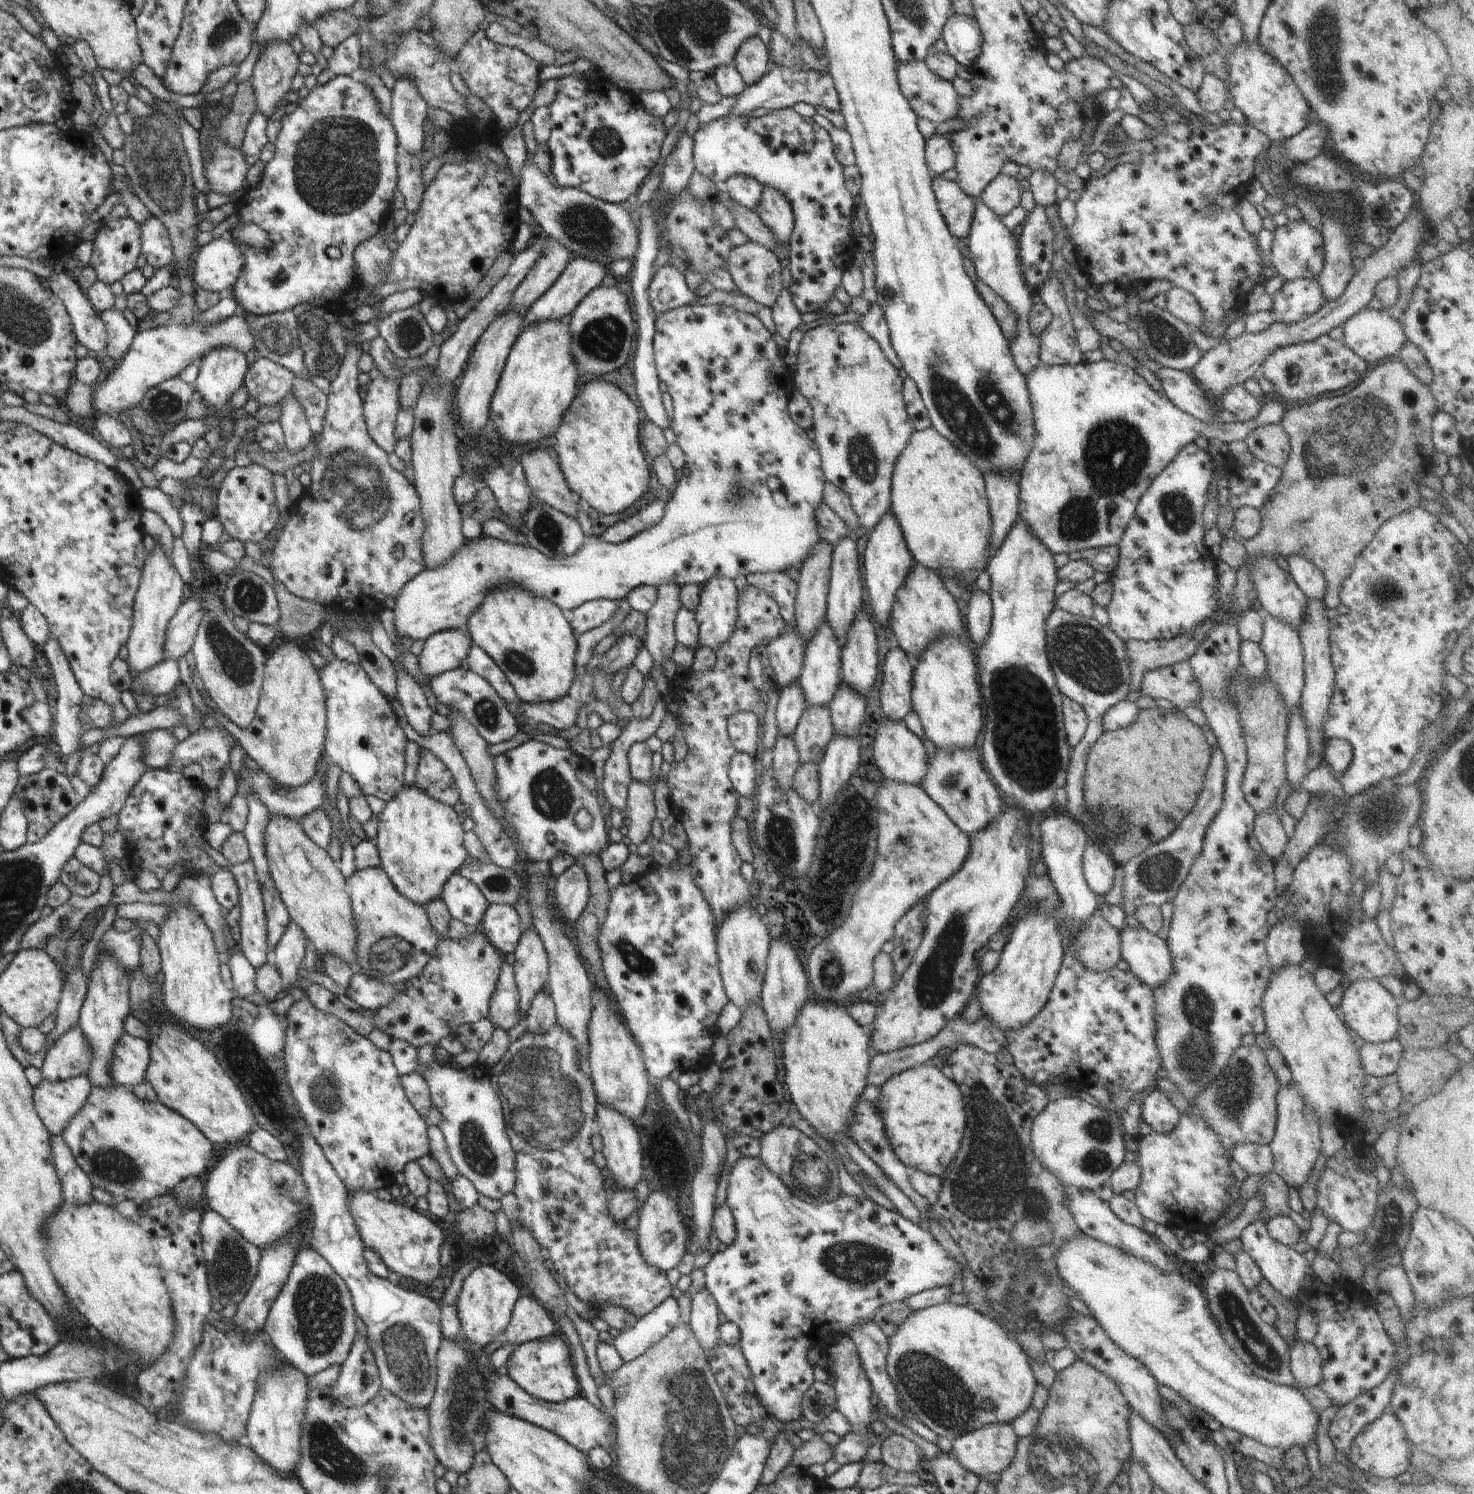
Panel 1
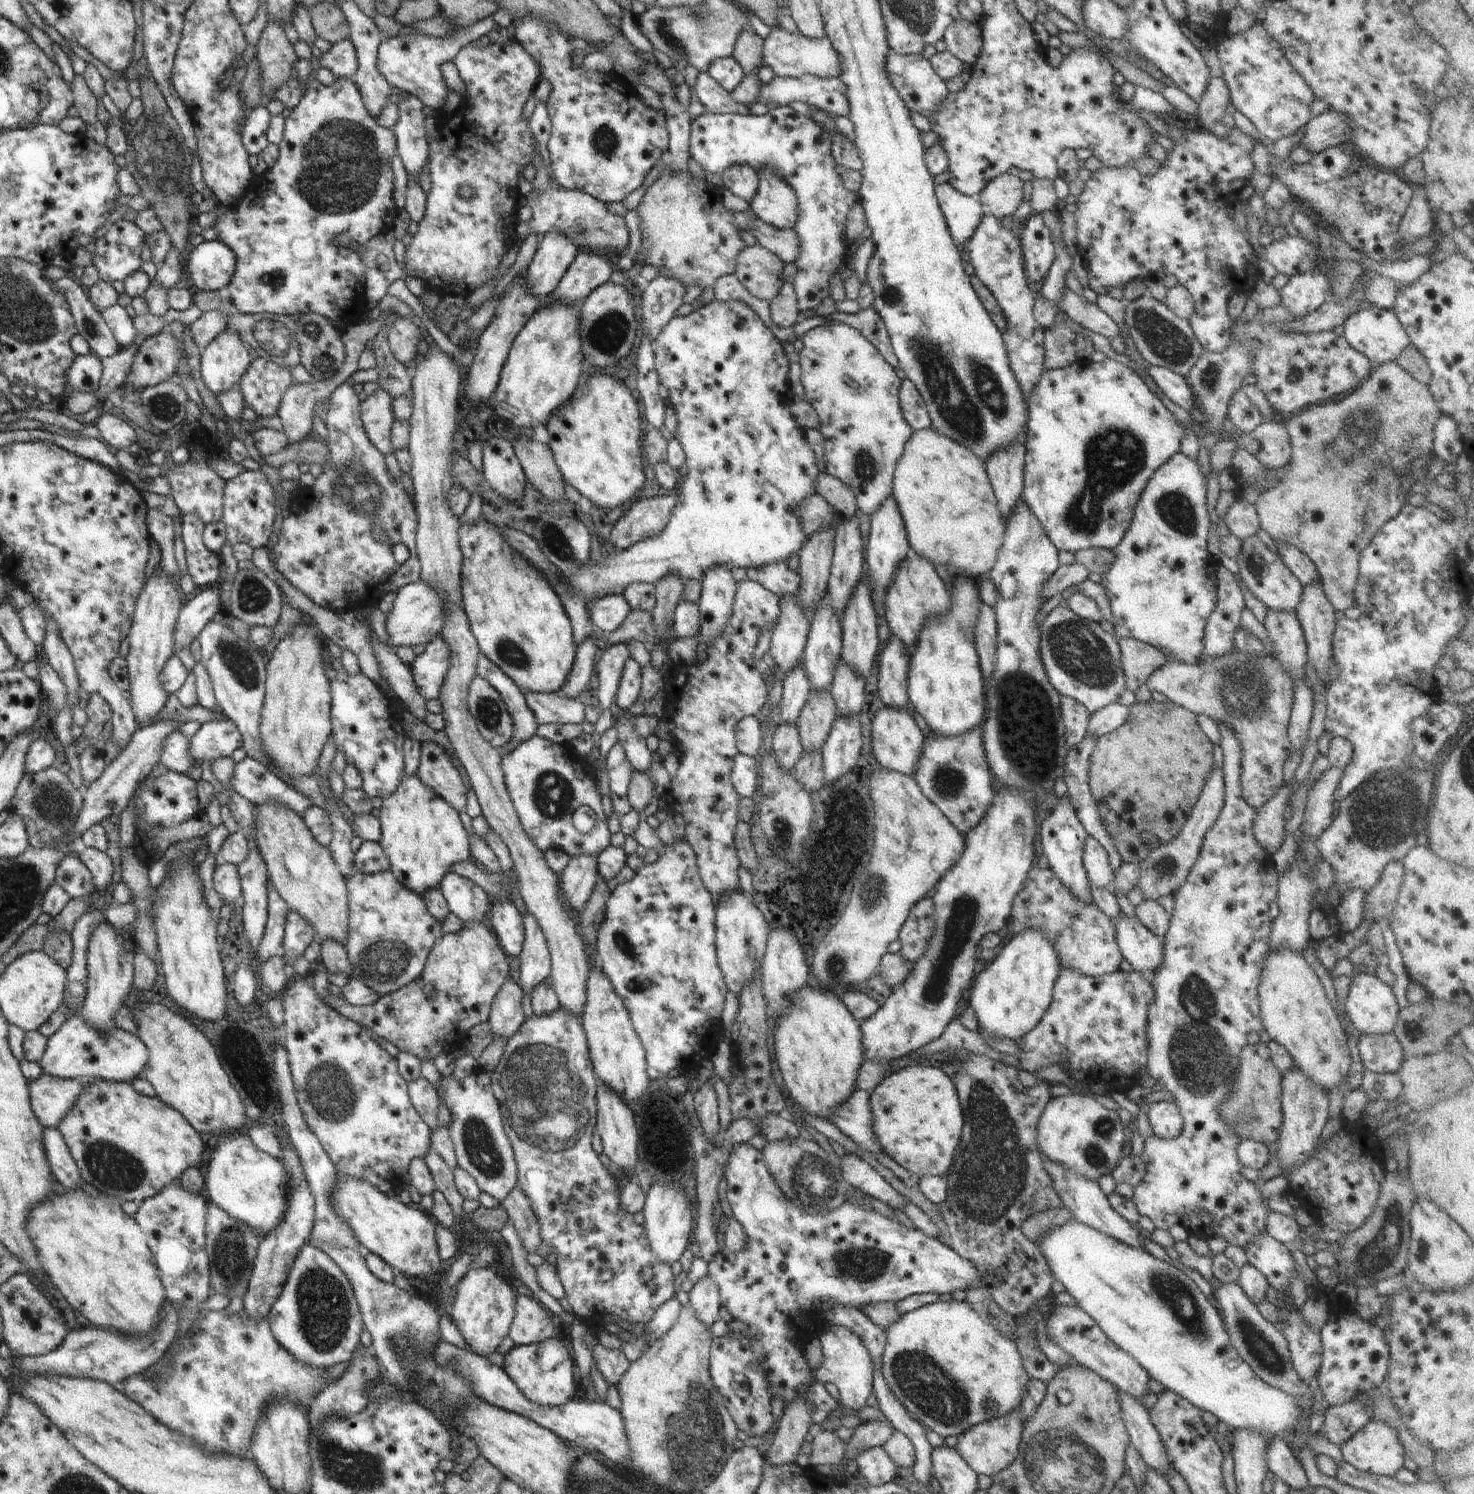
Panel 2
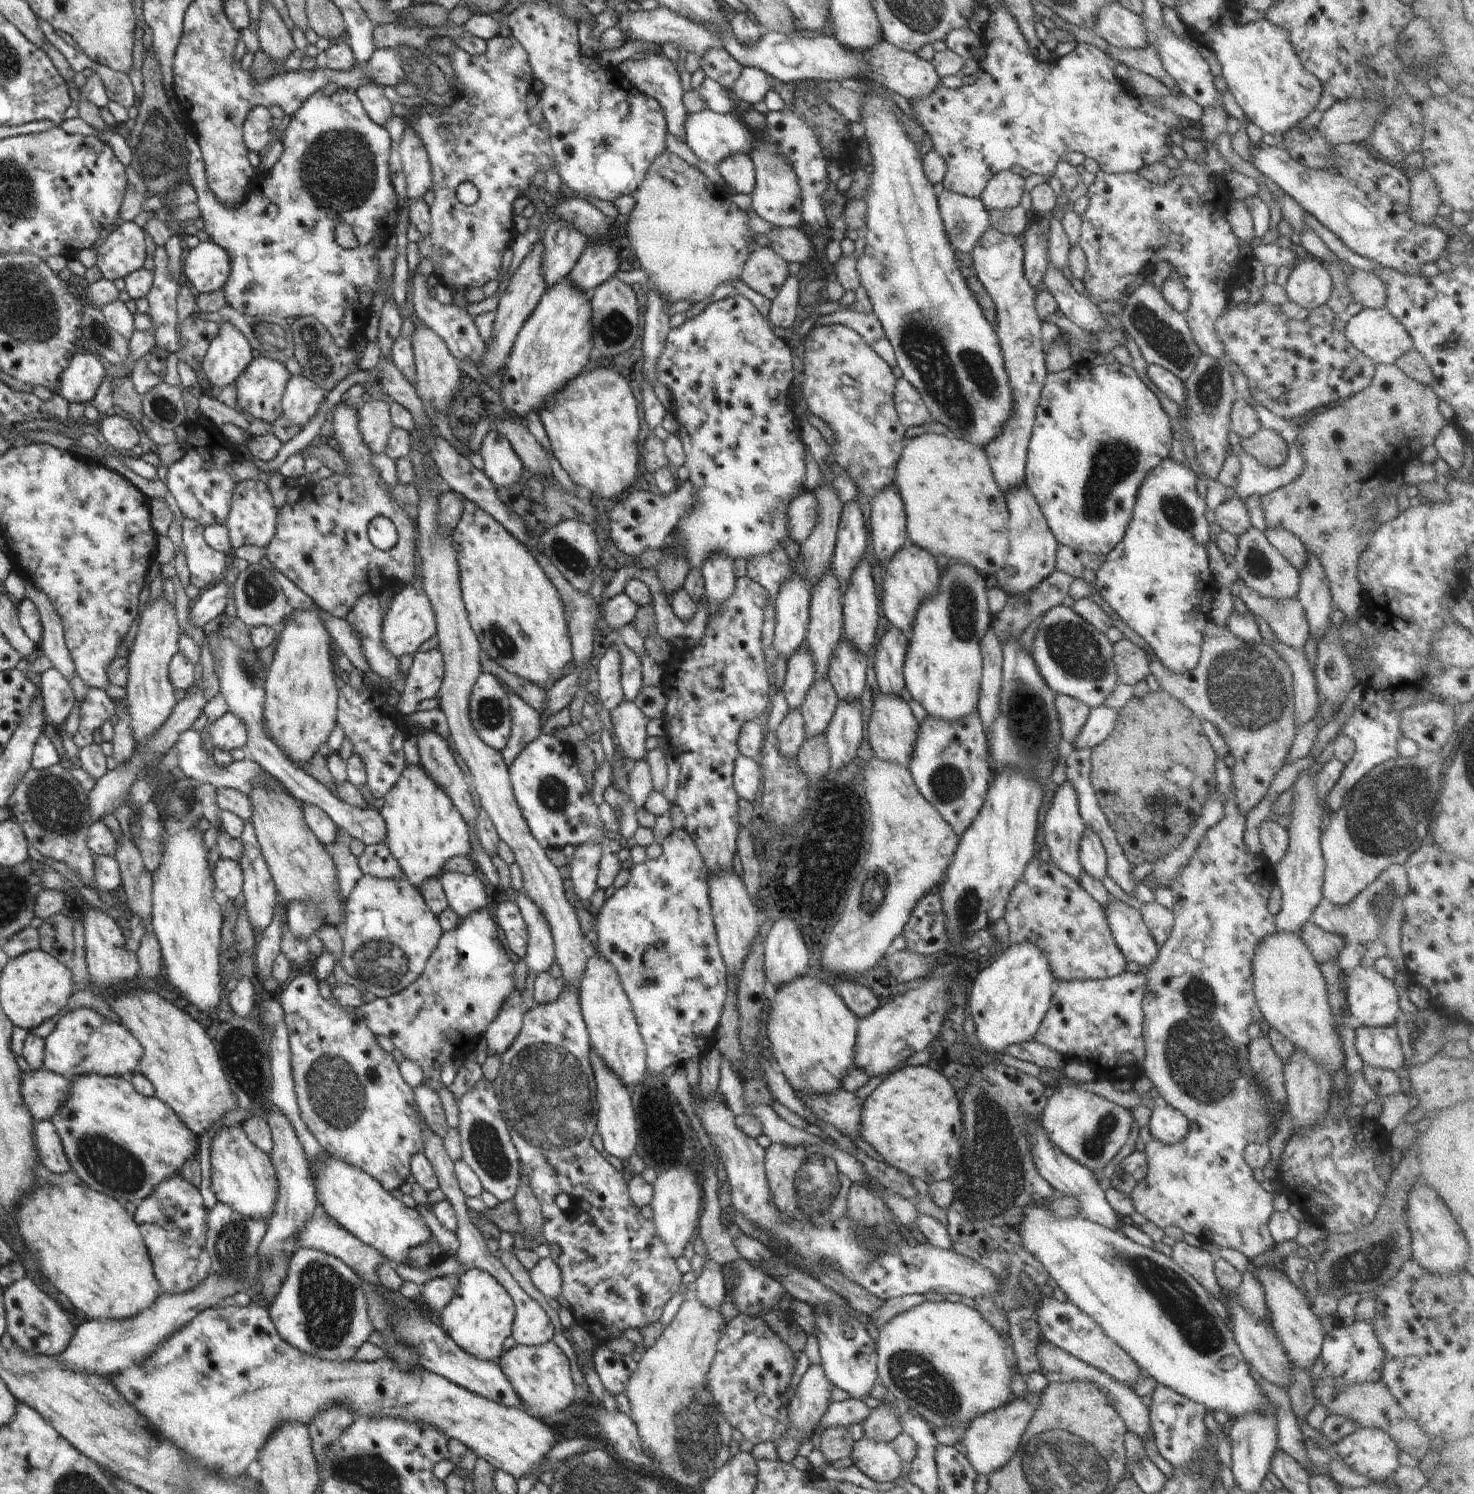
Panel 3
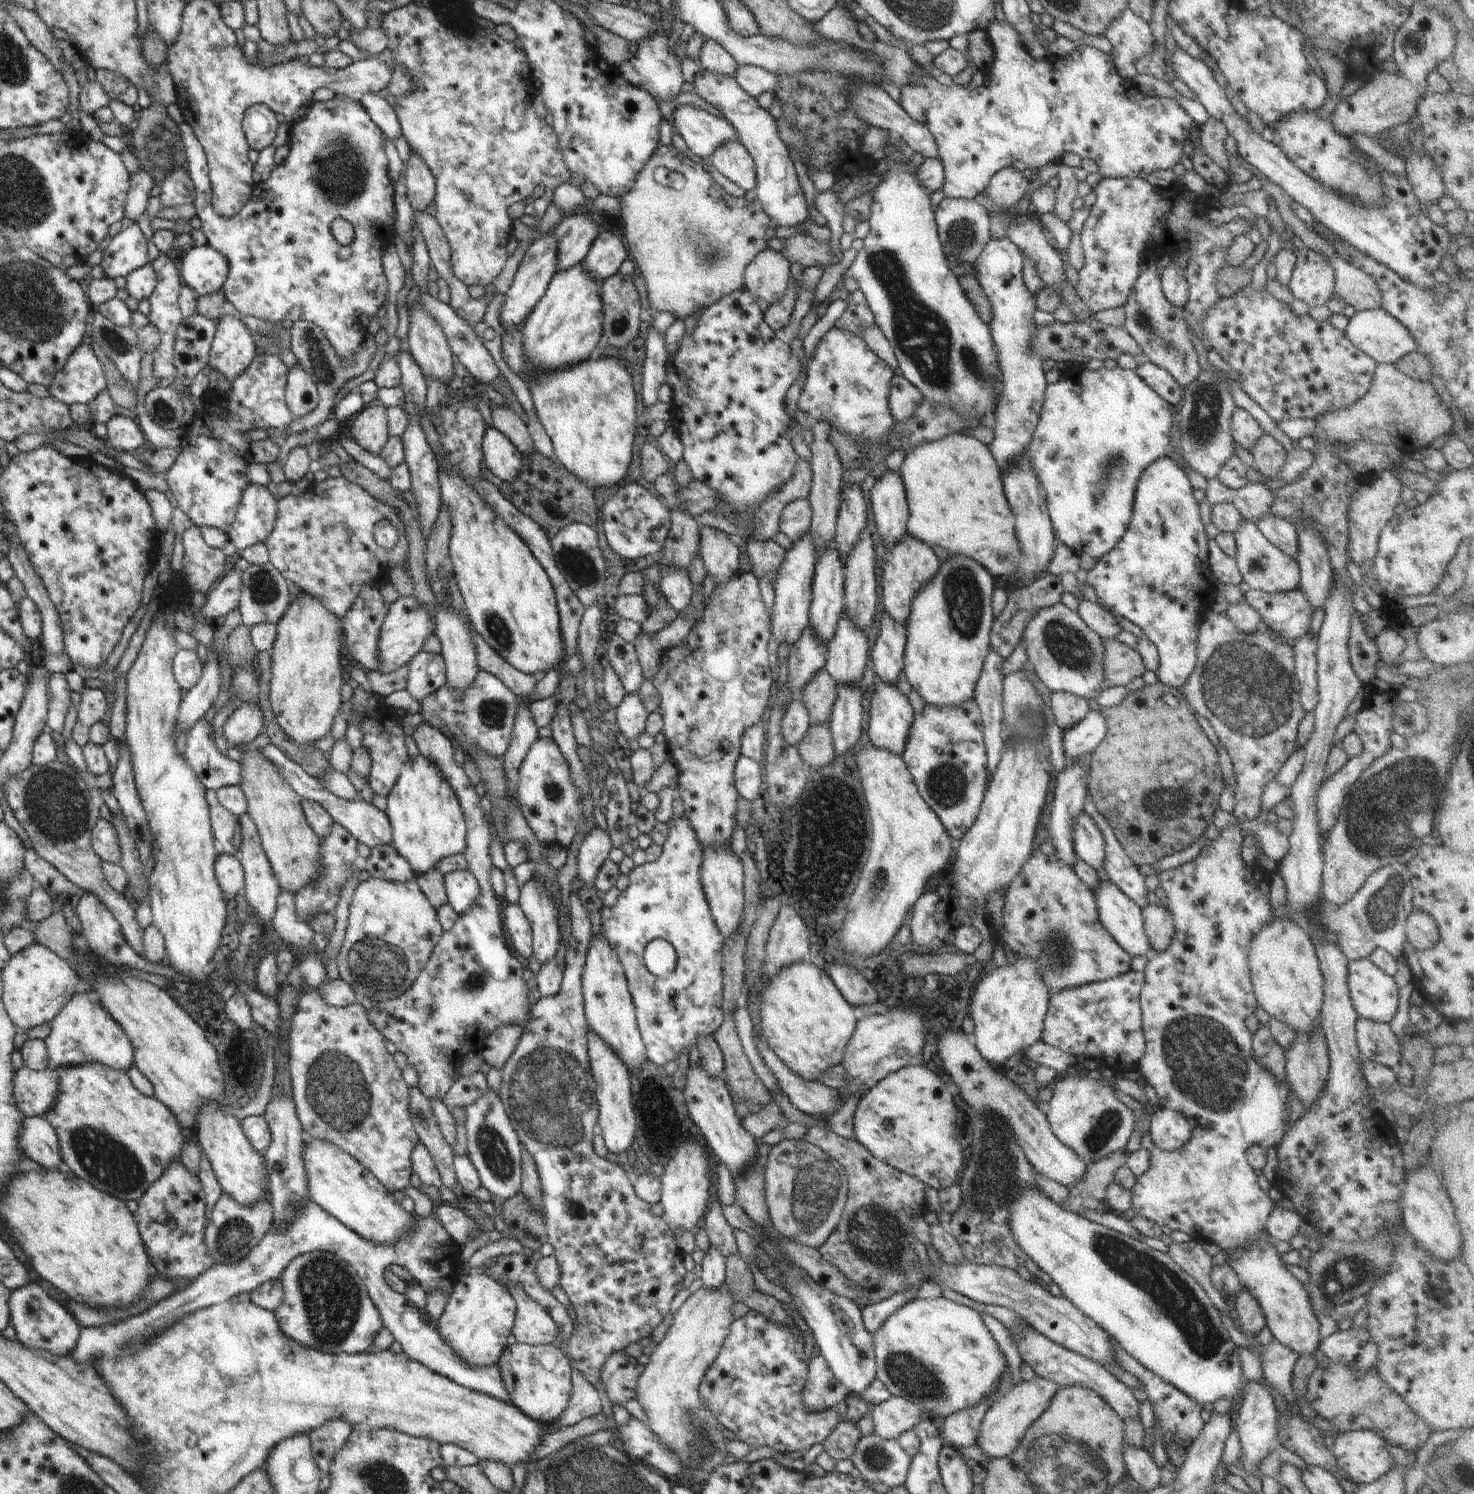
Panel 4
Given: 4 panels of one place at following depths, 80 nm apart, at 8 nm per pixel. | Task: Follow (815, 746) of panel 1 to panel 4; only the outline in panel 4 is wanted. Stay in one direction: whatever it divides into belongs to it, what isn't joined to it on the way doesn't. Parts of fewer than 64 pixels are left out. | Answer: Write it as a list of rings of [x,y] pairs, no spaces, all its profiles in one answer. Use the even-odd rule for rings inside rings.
[[[824,668],[815,672],[801,690],[800,701],[808,711],[811,724],[828,723],[836,700],[837,682]]]

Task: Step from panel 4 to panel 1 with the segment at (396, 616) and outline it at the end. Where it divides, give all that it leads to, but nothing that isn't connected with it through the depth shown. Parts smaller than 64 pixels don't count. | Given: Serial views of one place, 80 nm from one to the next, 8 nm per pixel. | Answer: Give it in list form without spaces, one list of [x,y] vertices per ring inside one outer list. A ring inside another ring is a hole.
[[[688,304],[668,310],[662,316],[655,316],[655,334],[653,339],[653,350],[655,356],[655,366],[658,377],[666,388],[666,392],[670,394],[674,401],[674,414],[672,416],[671,428],[676,435],[676,445],[685,455],[685,466],[690,470],[688,476],[684,476],[678,480],[676,490],[672,500],[668,501],[664,508],[664,516],[660,518],[660,522],[648,530],[642,530],[631,540],[626,540],[621,544],[609,544],[604,542],[598,536],[588,536],[584,534],[584,544],[582,548],[568,558],[548,558],[542,552],[538,552],[533,547],[516,546],[510,542],[502,542],[496,538],[481,536],[475,540],[467,540],[462,544],[462,548],[442,566],[438,568],[425,568],[416,578],[408,582],[399,598],[396,598],[396,608],[394,608],[394,626],[396,626],[396,634],[400,639],[412,638],[412,640],[424,640],[436,632],[442,630],[451,630],[452,628],[461,628],[468,624],[468,618],[476,612],[479,604],[484,602],[484,596],[488,596],[488,592],[492,592],[492,588],[500,588],[506,584],[512,586],[520,586],[528,592],[532,592],[534,596],[546,598],[552,604],[558,606],[560,610],[572,610],[589,601],[599,599],[606,600],[625,600],[628,592],[634,588],[649,585],[652,587],[660,587],[661,584],[677,584],[684,587],[690,584],[706,584],[710,578],[718,576],[718,578],[730,578],[734,581],[739,575],[748,576],[748,574],[770,574],[770,572],[784,572],[787,567],[800,568],[802,562],[808,558],[808,554],[812,554],[816,550],[816,544],[820,544],[822,536],[818,532],[818,522],[814,518],[814,510],[816,506],[823,503],[823,490],[825,484],[825,475],[821,468],[821,458],[818,448],[813,440],[810,440],[806,432],[796,425],[789,416],[788,411],[788,368],[784,368],[785,356],[780,356],[780,348],[777,348],[772,334],[766,329],[766,326],[752,314],[734,310],[728,306],[711,305],[702,306],[701,304]]]

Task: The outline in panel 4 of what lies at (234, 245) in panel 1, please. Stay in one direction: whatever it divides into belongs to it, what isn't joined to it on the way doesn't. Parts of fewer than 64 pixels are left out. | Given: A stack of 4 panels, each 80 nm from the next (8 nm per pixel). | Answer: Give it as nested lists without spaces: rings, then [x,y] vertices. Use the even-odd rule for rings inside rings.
[[[208,244],[192,247],[180,260],[180,276],[198,296],[211,295],[222,290],[229,266],[220,251]]]

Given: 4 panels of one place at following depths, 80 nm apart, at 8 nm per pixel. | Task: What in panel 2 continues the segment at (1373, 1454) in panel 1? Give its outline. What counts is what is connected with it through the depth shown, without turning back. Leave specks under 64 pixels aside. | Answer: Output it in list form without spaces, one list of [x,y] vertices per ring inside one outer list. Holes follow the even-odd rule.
[[[1370,1421],[1359,1432],[1356,1432],[1341,1448],[1344,1461],[1357,1470],[1376,1474],[1377,1476],[1395,1477],[1402,1468],[1406,1452],[1398,1439],[1398,1432],[1384,1422]]]

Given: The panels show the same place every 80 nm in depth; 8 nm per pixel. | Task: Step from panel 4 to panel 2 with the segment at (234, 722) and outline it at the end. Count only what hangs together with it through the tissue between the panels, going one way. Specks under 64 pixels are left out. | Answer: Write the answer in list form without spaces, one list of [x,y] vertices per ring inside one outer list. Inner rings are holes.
[[[216,720],[206,722],[192,736],[188,744],[188,752],[192,760],[212,764],[220,757],[232,757],[233,752],[242,748],[243,741],[238,728],[232,720]]]

